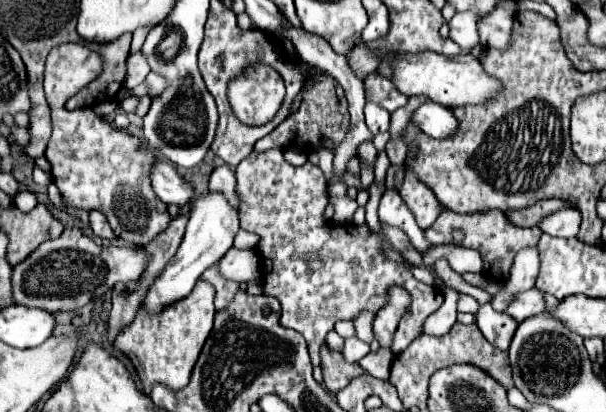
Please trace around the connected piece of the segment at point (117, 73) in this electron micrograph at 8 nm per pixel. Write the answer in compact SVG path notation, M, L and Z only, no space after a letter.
M123 34L109 44L95 44L95 52L103 54L103 58L105 58L103 74L99 76L99 80L93 82L93 86L87 86L79 94L75 94L65 104L65 108L77 110L77 108L93 106L99 100L115 98L115 94L121 90L125 74L127 74L125 62L129 56L129 46L131 46L131 34Z

